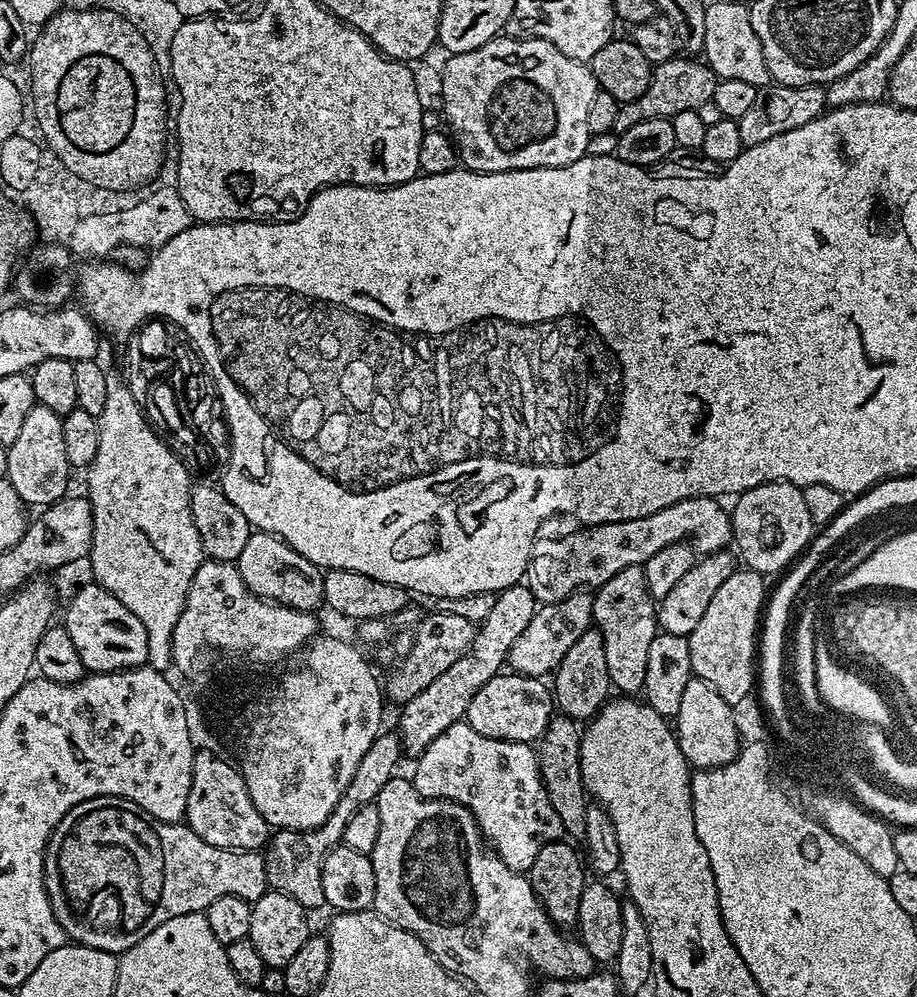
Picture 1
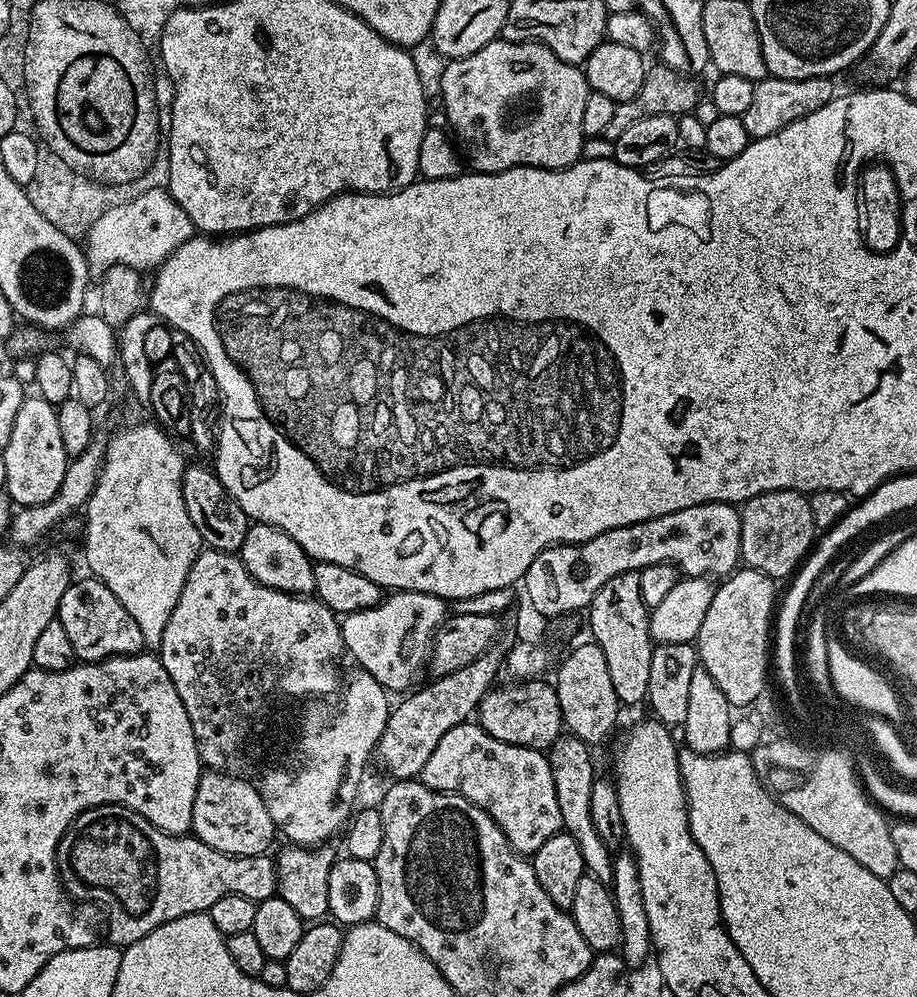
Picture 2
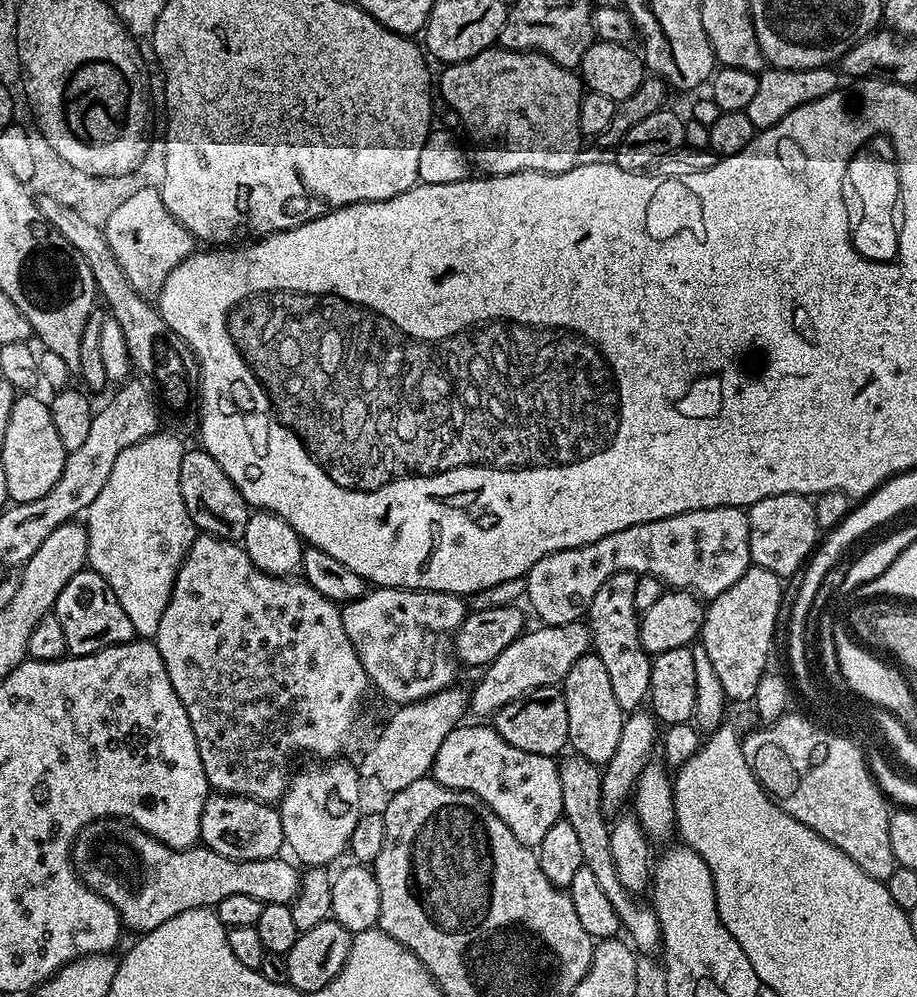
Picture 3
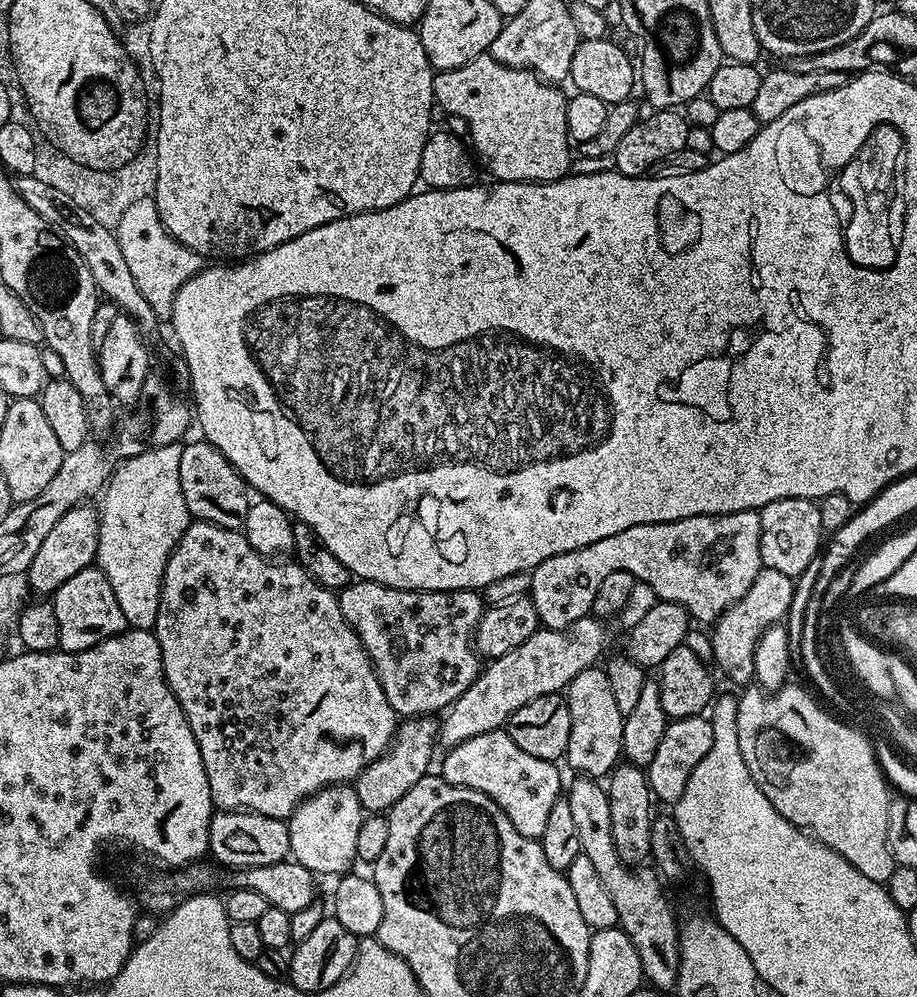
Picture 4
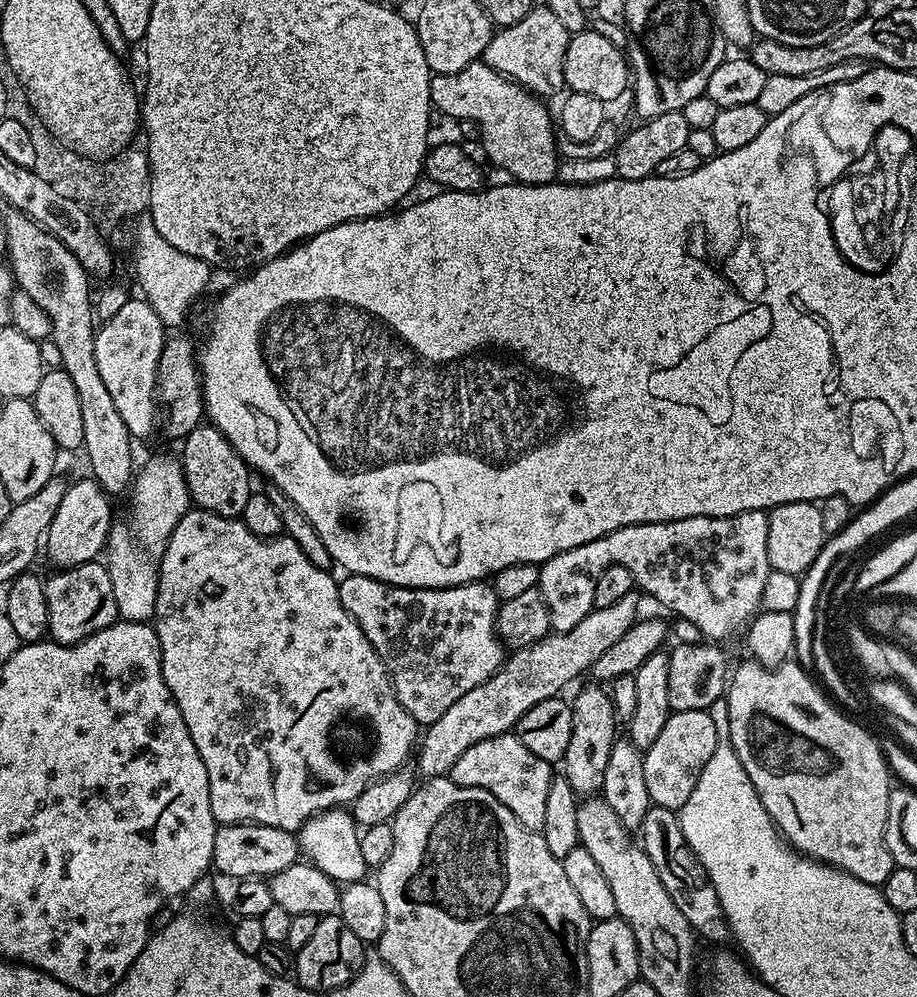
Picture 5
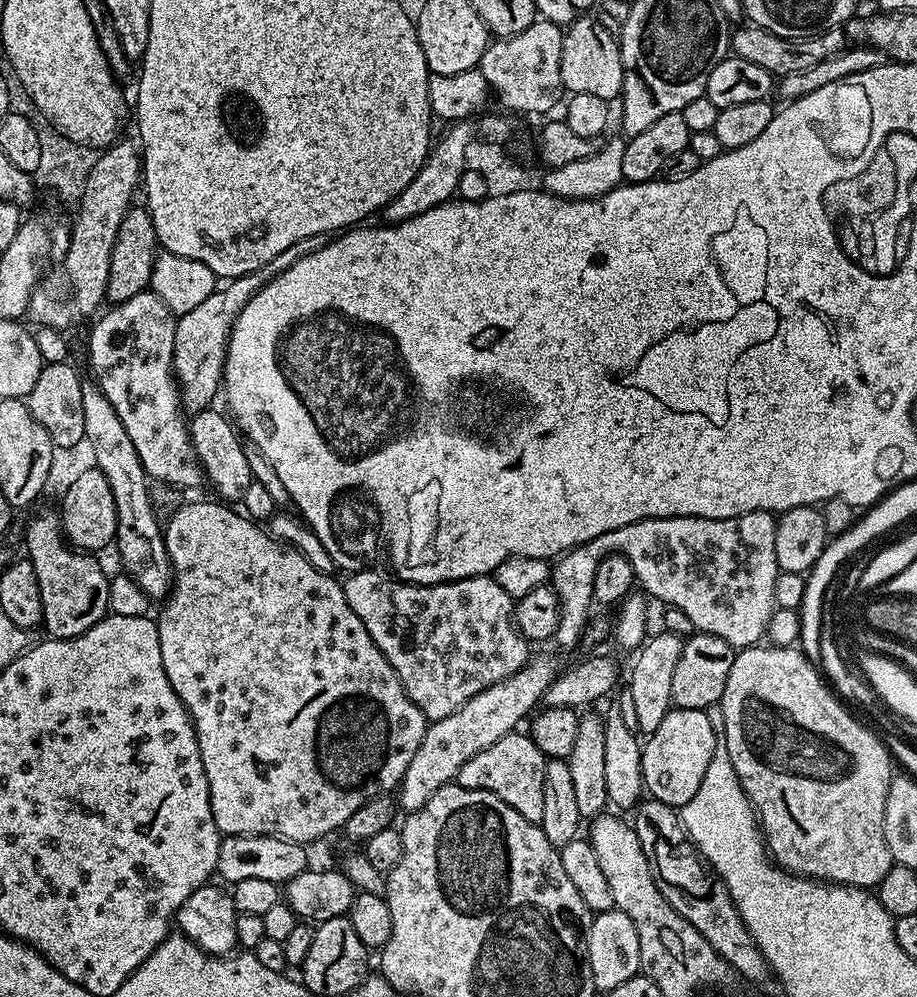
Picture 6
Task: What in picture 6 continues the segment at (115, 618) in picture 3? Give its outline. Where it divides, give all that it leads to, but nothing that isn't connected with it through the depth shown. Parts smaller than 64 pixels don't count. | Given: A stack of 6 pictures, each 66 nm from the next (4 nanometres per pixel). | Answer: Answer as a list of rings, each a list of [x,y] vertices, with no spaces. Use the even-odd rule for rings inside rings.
[[[59,511],[40,512],[28,524],[24,532],[24,548],[26,558],[34,566],[34,574],[38,574],[38,590],[42,594],[42,614],[44,622],[43,631],[51,639],[69,640],[94,626],[103,616],[109,615],[108,605],[108,581],[109,573],[104,573],[102,565],[96,561],[95,555],[79,551],[70,546],[69,541],[64,538],[64,528],[60,524]]]

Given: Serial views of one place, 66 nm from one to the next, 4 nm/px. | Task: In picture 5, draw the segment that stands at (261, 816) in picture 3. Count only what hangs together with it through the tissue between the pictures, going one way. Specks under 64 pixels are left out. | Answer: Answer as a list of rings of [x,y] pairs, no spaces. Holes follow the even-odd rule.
[[[221,824],[214,834],[212,863],[215,871],[235,878],[267,878],[301,859],[297,833],[261,824]]]

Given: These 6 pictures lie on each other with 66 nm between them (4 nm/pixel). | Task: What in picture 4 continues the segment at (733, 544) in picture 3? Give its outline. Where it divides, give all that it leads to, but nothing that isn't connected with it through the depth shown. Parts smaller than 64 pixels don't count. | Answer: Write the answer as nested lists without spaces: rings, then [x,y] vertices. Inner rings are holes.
[[[759,511],[731,512],[725,516],[695,516],[661,524],[630,526],[630,530],[610,534],[610,538],[598,538],[598,542],[590,542],[590,546],[546,558],[546,562],[531,571],[530,598],[534,602],[534,610],[538,610],[543,627],[565,628],[591,613],[594,594],[598,594],[602,578],[615,572],[628,572],[637,580],[646,582],[650,590],[654,590],[657,601],[680,604],[693,621],[701,620],[701,625],[708,626],[727,608],[734,606],[734,602],[738,602],[738,598],[742,598],[750,586],[754,586],[754,578],[758,578],[761,567]]]

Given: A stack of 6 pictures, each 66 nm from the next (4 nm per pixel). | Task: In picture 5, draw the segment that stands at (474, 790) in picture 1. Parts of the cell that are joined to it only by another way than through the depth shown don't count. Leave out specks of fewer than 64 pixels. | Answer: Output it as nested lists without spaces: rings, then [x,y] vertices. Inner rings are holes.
[[[505,734],[474,742],[474,746],[470,746],[470,750],[464,751],[462,758],[454,762],[450,775],[458,786],[481,788],[494,794],[494,798],[498,798],[498,802],[502,802],[502,806],[506,806],[506,810],[522,822],[522,826],[540,830],[546,822],[546,798],[550,795],[554,779],[552,771],[553,765],[538,758],[538,754],[530,754],[515,734]]]

